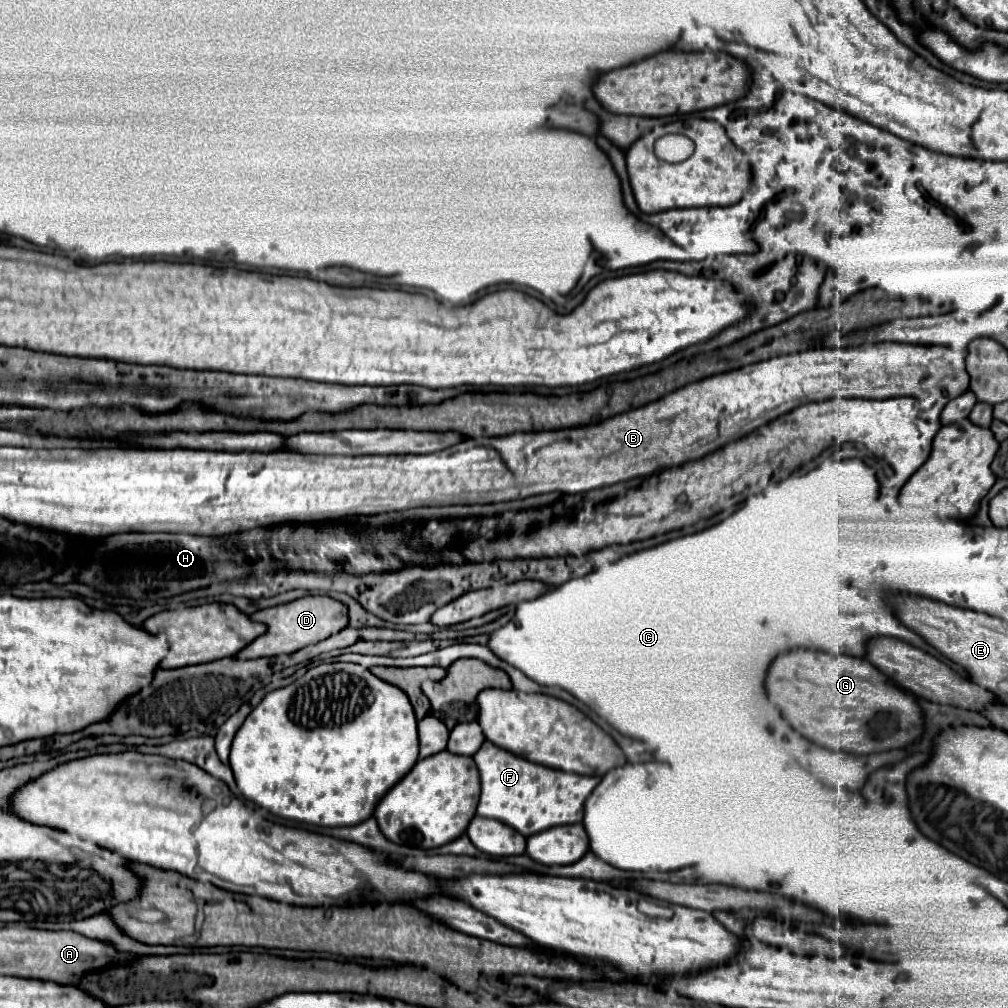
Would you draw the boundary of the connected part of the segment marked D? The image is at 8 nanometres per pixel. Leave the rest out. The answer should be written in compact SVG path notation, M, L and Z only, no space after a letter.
M308 595L308 597L290 601L290 603L284 603L284 605L276 605L276 607L270 607L270 609L256 611L252 615L252 619L260 621L260 623L266 623L268 631L262 637L258 637L256 641L252 641L236 657L256 659L256 657L268 657L268 655L294 653L294 651L298 651L306 645L328 639L330 635L342 631L348 625L348 607L344 603L332 599L332 597L312 597L312 595Z

